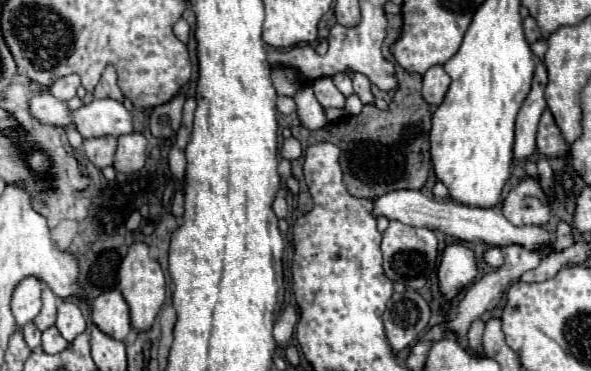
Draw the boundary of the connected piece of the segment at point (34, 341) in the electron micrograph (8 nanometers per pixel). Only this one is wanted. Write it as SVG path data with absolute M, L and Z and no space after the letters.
M25 324L23 326L23 338L25 338L25 342L31 350L41 346L41 330L35 328L35 324Z

